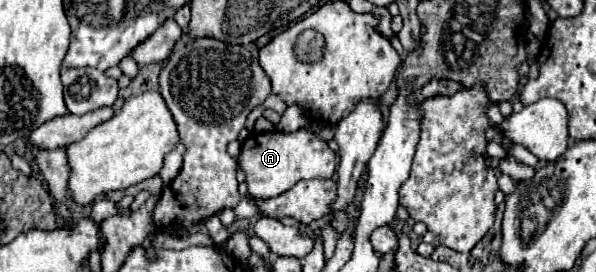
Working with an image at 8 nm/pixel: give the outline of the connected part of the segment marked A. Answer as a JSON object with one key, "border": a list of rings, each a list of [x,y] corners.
{"border":[[[300,128],[296,132],[252,132],[236,158],[238,168],[246,174],[248,194],[256,200],[270,200],[290,190],[300,180],[332,178],[336,172],[336,154],[322,138],[314,138],[314,132]]]}

